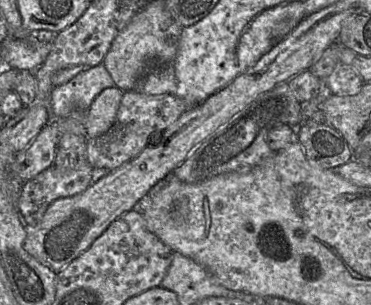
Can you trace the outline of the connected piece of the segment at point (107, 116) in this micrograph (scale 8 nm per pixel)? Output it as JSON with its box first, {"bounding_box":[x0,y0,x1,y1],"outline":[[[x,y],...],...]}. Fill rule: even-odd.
{"bounding_box":[88,87,124,138],"outline":[[[117,87],[104,89],[92,103],[88,111],[88,138],[96,138],[106,133],[115,122],[124,95]]]}

